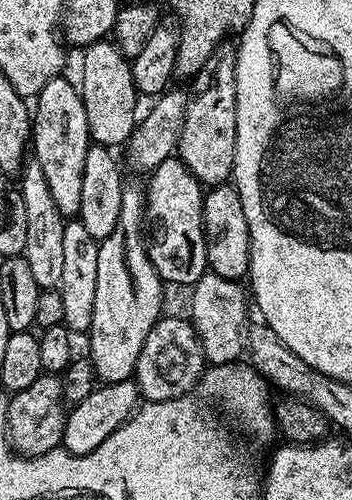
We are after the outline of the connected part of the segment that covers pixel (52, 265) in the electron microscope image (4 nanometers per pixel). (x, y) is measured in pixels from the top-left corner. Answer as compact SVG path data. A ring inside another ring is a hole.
M34 158L25 163L19 173L20 188L18 194L26 206L26 250L23 256L30 270L34 273L34 282L42 290L59 289L62 282L62 265L64 265L64 251L62 251L62 230L66 217L54 206L54 197L50 195L50 186L46 186L46 174L42 174L42 166Z

